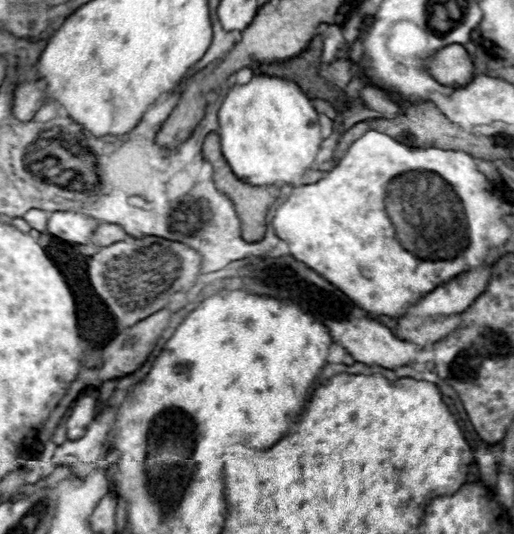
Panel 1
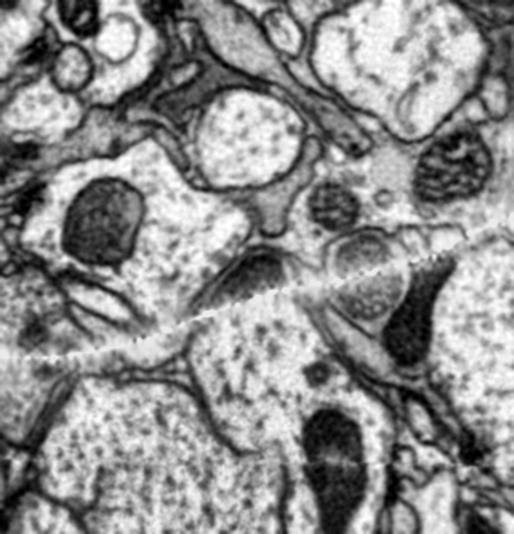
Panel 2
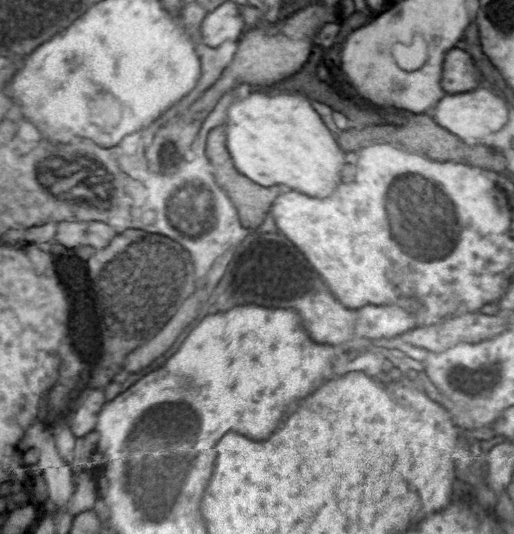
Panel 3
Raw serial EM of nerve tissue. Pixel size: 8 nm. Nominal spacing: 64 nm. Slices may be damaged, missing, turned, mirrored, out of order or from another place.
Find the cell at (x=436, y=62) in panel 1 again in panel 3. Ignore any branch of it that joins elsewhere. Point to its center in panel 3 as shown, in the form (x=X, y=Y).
(x=460, y=74)

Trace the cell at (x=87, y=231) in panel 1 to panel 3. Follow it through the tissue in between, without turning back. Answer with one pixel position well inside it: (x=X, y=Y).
(x=69, y=235)

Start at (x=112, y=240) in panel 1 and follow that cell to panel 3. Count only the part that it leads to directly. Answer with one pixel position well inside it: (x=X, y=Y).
(x=97, y=234)

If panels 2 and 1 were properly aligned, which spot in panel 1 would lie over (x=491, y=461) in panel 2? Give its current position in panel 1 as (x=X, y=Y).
(x=13, y=456)

